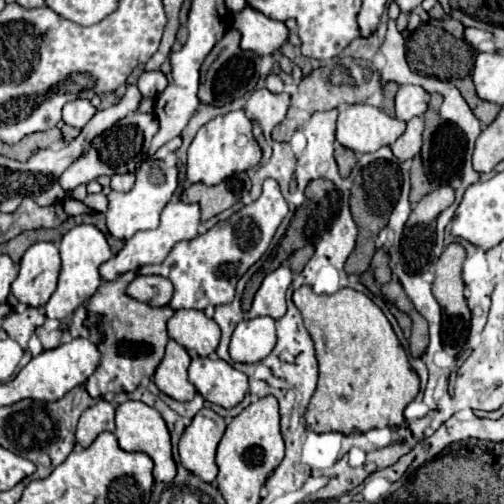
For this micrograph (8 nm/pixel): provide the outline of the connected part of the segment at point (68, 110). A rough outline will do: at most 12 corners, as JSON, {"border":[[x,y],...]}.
{"border":[[88,99],[64,105],[62,119],[82,129],[98,109]]}

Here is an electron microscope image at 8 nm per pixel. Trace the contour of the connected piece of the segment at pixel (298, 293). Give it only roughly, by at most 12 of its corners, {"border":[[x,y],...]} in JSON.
{"border":[[364,293],[292,295],[314,339],[314,433],[398,427],[420,389]]}

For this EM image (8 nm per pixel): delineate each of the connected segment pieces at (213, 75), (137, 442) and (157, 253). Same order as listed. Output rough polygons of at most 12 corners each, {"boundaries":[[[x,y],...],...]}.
{"boundaries":[[[228,31],[202,65],[202,103],[222,105],[252,91],[260,57]],[[142,401],[118,405],[114,435],[124,451],[154,461],[154,479],[172,483],[170,433]],[[170,201],[154,231],[134,233],[100,265],[104,281],[162,263],[198,235],[200,207]]]}

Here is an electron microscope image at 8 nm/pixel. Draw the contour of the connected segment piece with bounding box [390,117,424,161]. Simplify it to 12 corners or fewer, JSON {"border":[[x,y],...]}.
{"border":[[410,119],[404,135],[390,145],[402,161],[422,147],[424,119]]}

